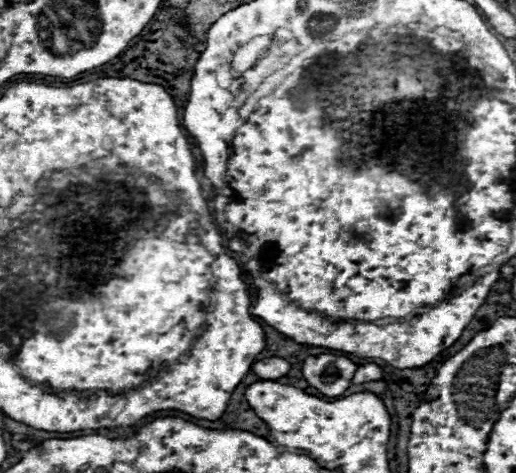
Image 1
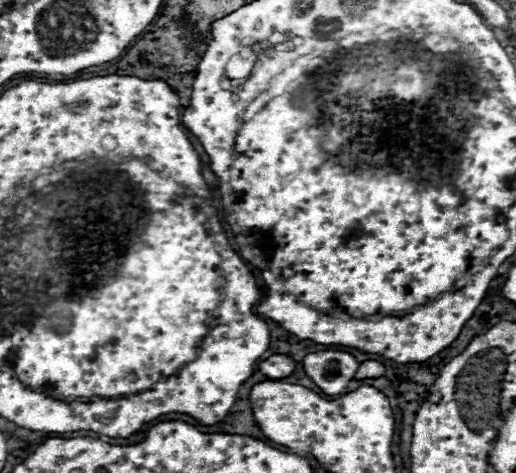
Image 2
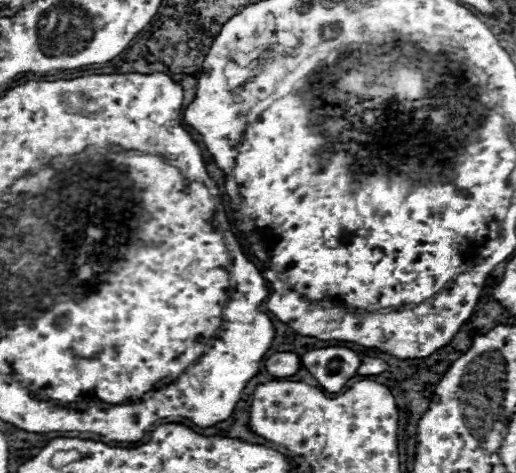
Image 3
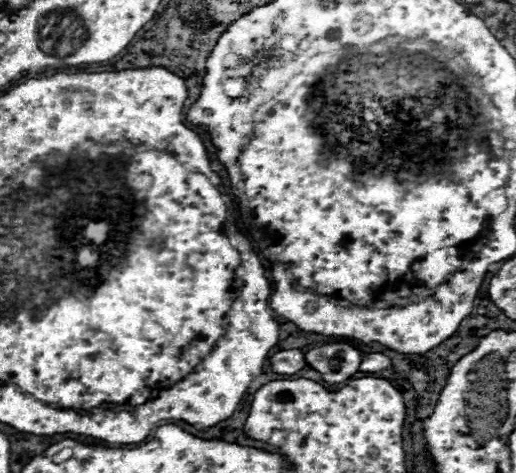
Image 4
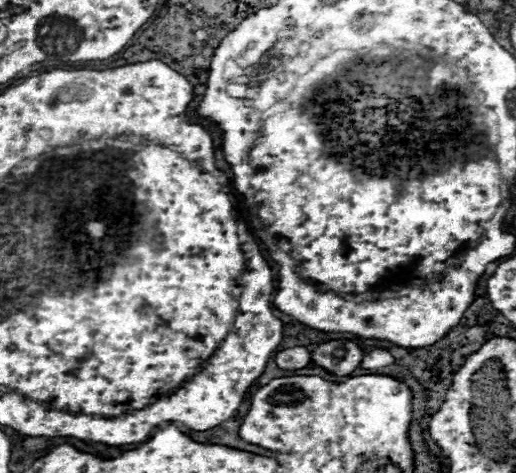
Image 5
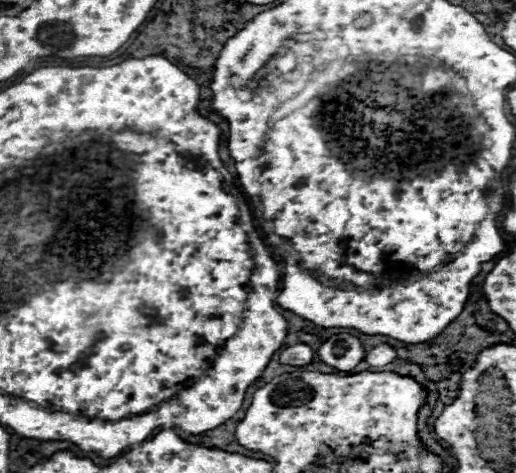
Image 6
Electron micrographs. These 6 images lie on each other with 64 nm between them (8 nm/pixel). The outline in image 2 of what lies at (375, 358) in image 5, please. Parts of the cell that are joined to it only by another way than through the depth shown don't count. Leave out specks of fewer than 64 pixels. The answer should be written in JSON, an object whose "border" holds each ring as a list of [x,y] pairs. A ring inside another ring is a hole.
{"border":[[[366,360],[360,364],[354,380],[364,380],[364,378],[380,378],[384,374],[384,364],[376,362],[376,360]]]}

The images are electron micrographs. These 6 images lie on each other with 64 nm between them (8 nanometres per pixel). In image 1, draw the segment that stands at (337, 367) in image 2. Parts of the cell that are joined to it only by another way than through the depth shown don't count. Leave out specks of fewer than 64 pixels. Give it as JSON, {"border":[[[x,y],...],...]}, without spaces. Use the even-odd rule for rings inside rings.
{"border":[[[320,354],[320,356],[308,356],[304,360],[302,374],[312,388],[332,398],[346,392],[356,368],[358,366],[346,356]]]}

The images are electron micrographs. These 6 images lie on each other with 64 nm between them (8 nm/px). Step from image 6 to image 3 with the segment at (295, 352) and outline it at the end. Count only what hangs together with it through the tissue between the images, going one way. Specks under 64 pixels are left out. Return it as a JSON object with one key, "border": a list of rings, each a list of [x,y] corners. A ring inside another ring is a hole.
{"border":[[[278,352],[278,354],[272,354],[266,360],[268,374],[272,374],[276,378],[292,376],[298,368],[300,368],[300,358],[296,354],[292,354],[292,352]]]}

